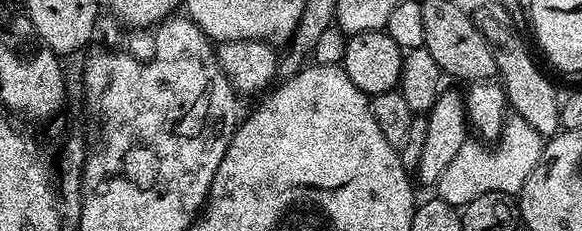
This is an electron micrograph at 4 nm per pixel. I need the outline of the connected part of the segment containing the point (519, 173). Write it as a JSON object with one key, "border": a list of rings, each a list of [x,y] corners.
{"border":[[[516,115],[508,116],[504,120],[503,131],[493,146],[469,139],[461,147],[457,156],[453,157],[452,164],[435,184],[436,196],[456,209],[466,207],[469,201],[487,192],[516,196],[540,160],[544,146],[544,138],[529,123]]]}

